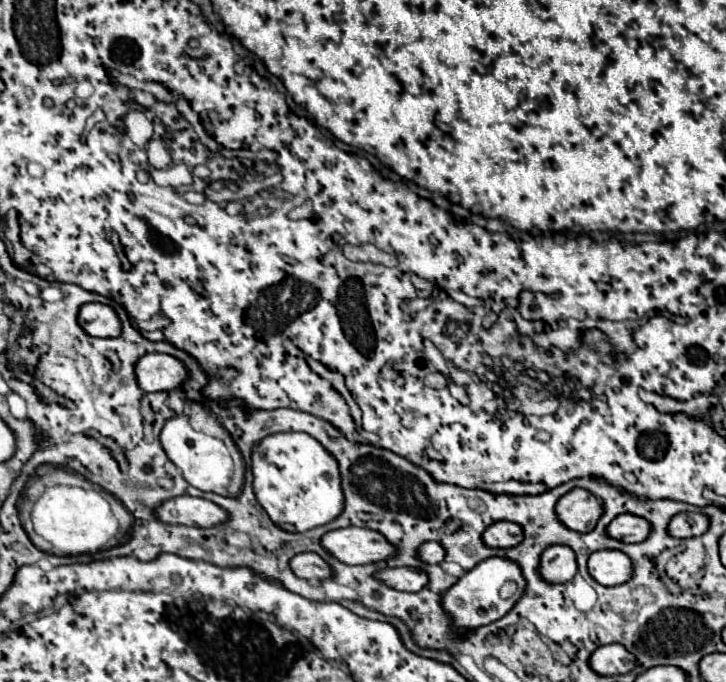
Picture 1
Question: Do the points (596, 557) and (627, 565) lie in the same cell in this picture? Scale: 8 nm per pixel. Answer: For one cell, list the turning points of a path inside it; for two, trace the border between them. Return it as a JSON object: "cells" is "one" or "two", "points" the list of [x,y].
{"cells":"one","points":[[611,558]]}

